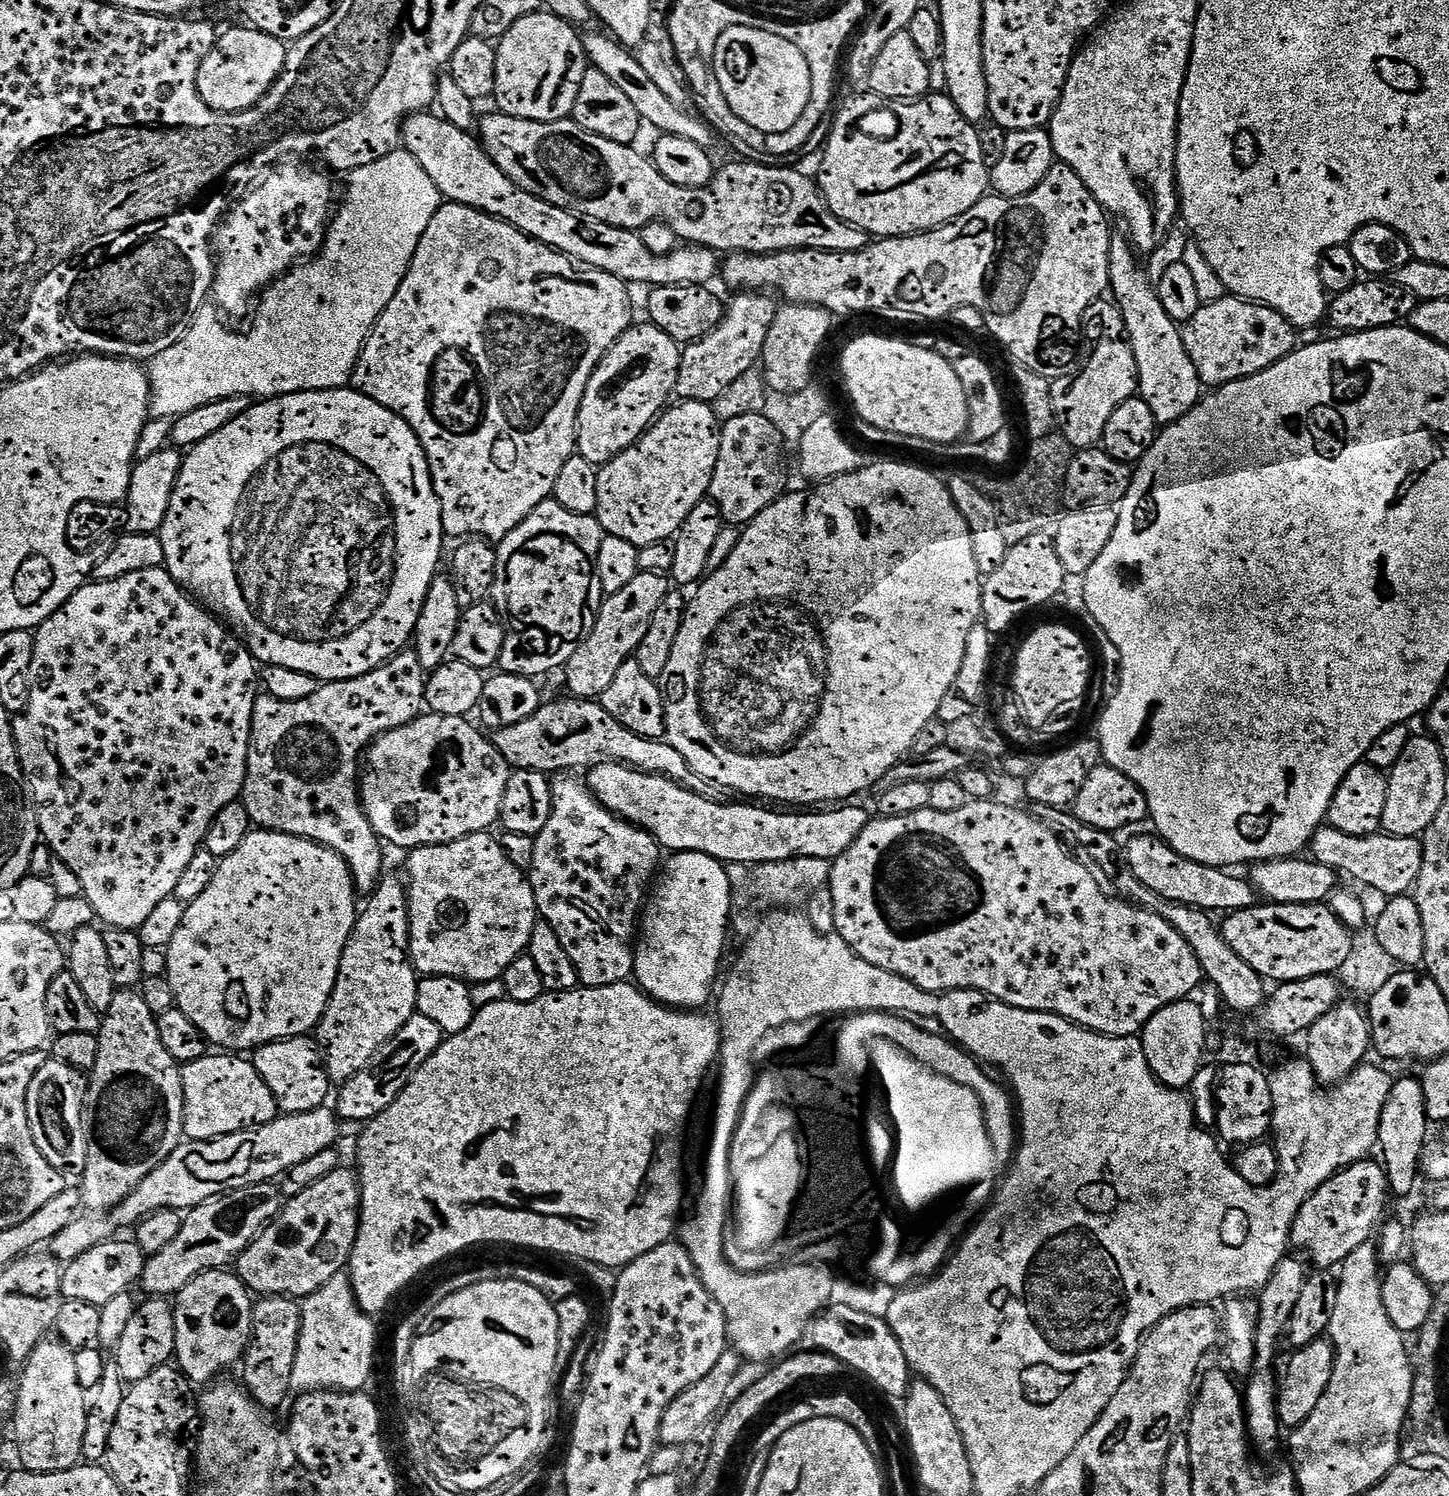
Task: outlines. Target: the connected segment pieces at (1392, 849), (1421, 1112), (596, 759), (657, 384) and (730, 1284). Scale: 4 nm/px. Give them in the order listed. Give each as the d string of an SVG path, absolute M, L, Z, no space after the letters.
M1320 827L1312 836L1310 856L1315 863L1332 869L1336 874L1346 872L1350 879L1381 892L1384 898L1403 896L1411 884L1413 887L1419 881L1420 871L1424 868L1424 846L1417 837L1387 834L1351 836L1343 827L1328 827Z
M1397 1079L1388 1097L1380 1119L1378 1144L1388 1178L1389 1191L1400 1198L1417 1187L1420 1176L1421 1156L1428 1142L1430 1121L1425 1108L1424 1087L1419 1079Z
M567 698L561 704L541 703L539 710L530 714L522 722L509 728L501 728L495 733L494 743L496 749L506 757L513 769L526 772L543 772L545 774L564 774L568 768L581 768L587 770L595 768L598 764L614 763L627 764L629 768L637 768L639 772L652 772L656 776L673 775L672 768L668 765L668 756L676 756L676 748L668 744L667 739L651 740L642 738L626 726L622 726L610 714L606 714L604 707L592 698Z
M651 322L643 323L624 332L592 374L592 383L584 396L588 406L580 410L576 433L579 455L585 456L591 464L603 466L607 460L615 461L633 447L665 411L668 395L675 393L681 345Z
M697 1227L692 1231L692 1264L726 1314L731 1343L744 1358L749 1356L752 1360L772 1362L787 1357L803 1336L807 1322L808 1328L821 1311L822 1291L836 1288L836 1284L832 1284L832 1280L828 1280L828 1284L820 1284L815 1273L805 1274L804 1270L798 1270L792 1263L777 1272L739 1272L727 1260L725 1243L725 1236L715 1230L704 1232Z

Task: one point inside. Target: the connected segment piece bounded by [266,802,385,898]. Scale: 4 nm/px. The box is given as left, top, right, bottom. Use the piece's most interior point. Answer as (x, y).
(344, 827)

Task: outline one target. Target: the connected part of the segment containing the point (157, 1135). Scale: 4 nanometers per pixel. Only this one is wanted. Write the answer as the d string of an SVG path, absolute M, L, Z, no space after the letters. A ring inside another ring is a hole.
M132 990L117 991L114 1002L110 1006L110 1010L103 1017L102 1023L98 1029L100 1045L98 1046L98 1062L94 1062L88 1084L88 1097L83 1097L82 1107L82 1126L84 1127L83 1138L86 1142L86 1170L82 1177L84 1183L84 1192L82 1191L82 1200L85 1205L88 1204L92 1208L104 1208L103 1210L111 1210L120 1204L124 1199L132 1193L144 1181L148 1175L158 1166L162 1166L162 1162L166 1162L166 1158L170 1158L170 1154L174 1154L174 1150L185 1139L184 1135L184 1087L182 1086L182 1078L180 1077L181 1065L170 1054L170 1050L166 1050L166 1046L162 1046L160 1041L160 1025L158 1018L150 1012L150 1007L146 1006L140 994Z

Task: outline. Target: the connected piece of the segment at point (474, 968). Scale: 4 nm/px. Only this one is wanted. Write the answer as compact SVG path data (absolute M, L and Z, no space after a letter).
M476 832L449 844L413 848L407 856L409 874L416 880L424 880L428 887L421 894L421 901L413 899L410 904L410 948L413 953L424 952L420 957L415 957L417 973L421 977L453 976L483 986L491 981L499 981L504 971L525 955L538 923L534 890L525 869L523 872L488 832Z

